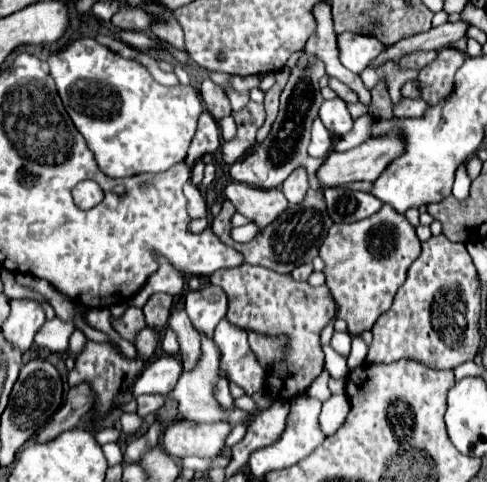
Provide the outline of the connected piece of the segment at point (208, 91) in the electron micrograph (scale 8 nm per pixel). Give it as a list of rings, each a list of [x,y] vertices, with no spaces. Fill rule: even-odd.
[[[208,78],[200,86],[200,98],[204,100],[206,110],[212,114],[214,120],[220,120],[220,118],[232,114],[230,100],[228,100],[226,92],[220,86],[216,86],[212,80],[208,80]]]

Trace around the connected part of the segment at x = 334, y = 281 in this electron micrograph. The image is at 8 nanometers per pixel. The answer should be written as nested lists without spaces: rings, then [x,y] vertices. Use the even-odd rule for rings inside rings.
[[[382,206],[378,214],[354,222],[332,224],[320,246],[320,258],[324,260],[326,286],[338,302],[338,318],[348,322],[348,332],[360,336],[372,330],[380,314],[392,306],[396,290],[404,284],[408,268],[420,254],[420,240],[404,214],[398,214],[392,206]]]

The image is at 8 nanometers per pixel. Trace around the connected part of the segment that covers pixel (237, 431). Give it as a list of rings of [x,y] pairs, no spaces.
[[[240,422],[240,424],[234,424],[234,428],[232,428],[230,436],[226,438],[226,446],[228,446],[228,448],[232,448],[234,444],[238,444],[238,442],[240,442],[240,440],[246,436],[248,424],[250,424],[250,422]]]

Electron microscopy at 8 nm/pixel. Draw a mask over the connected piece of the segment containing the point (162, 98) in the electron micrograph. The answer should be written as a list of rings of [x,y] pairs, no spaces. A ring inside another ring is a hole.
[[[80,38],[66,50],[52,54],[48,66],[68,116],[86,138],[106,176],[156,174],[186,158],[198,116],[204,110],[192,86],[166,88],[150,76],[146,66],[122,58],[94,38]]]

